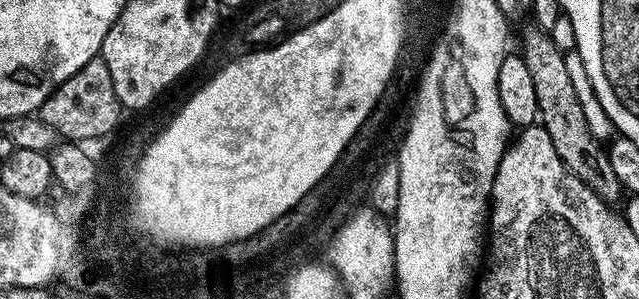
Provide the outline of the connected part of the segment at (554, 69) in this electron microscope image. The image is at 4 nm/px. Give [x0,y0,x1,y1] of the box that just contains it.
[519,26,623,201]

